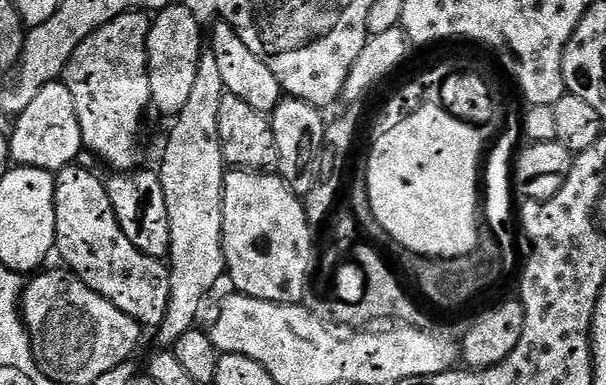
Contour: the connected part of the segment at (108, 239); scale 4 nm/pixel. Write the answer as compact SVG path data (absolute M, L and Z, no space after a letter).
M69 167L67 169L61 169L58 173L58 184L56 187L56 240L58 242L58 257L60 257L65 266L71 272L75 273L80 280L86 283L86 287L90 287L98 295L102 295L110 303L114 303L114 307L118 307L118 311L122 311L127 315L127 317L133 317L135 321L140 322L141 326L148 327L158 327L164 321L164 316L168 310L168 304L170 303L170 279L172 274L170 272L169 266L165 264L161 258L151 257L146 255L142 251L138 251L138 247L134 247L134 243L130 243L130 239L126 239L126 235L122 231L122 227L118 223L116 218L116 212L110 201L110 195L108 194L107 184L103 180L99 181L95 177L96 174L91 168L79 168L79 167Z

